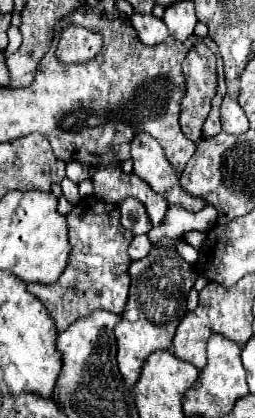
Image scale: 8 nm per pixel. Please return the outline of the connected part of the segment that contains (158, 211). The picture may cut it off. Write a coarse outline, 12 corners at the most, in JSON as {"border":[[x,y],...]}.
{"border":[[101,166],[91,182],[95,198],[145,204],[151,224],[161,224],[167,200],[135,174]]}

